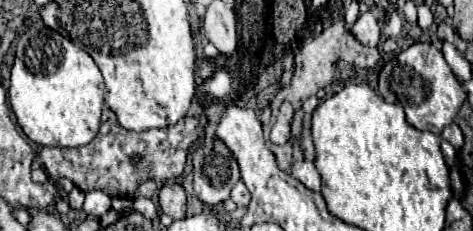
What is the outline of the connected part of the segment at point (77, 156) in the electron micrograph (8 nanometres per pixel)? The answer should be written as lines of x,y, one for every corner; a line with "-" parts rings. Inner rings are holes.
104,106
100,130
90,144
78,148
42,148
40,160
50,180
68,178
82,192
102,190
112,198
118,196
132,200
138,196
138,186
146,180
164,184
180,178
184,172
188,148
203,135
204,129
195,117
185,117
178,124
162,130
124,130
116,114
-
134,158
140,158
140,162
132,162

